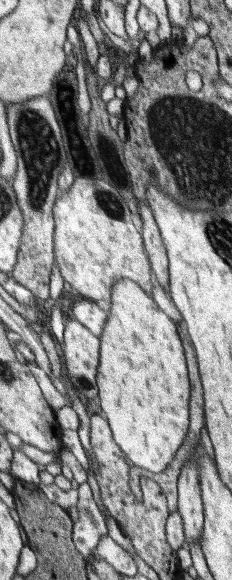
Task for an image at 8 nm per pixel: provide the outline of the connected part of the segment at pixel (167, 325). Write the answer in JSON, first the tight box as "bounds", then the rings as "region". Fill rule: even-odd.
{"bounds":[97,278,191,473],"region":[[[124,278],[113,287],[110,317],[101,338],[97,383],[100,406],[107,416],[114,439],[135,467],[154,473],[165,472],[182,449],[191,427],[191,379],[178,324],[138,282]]]}

